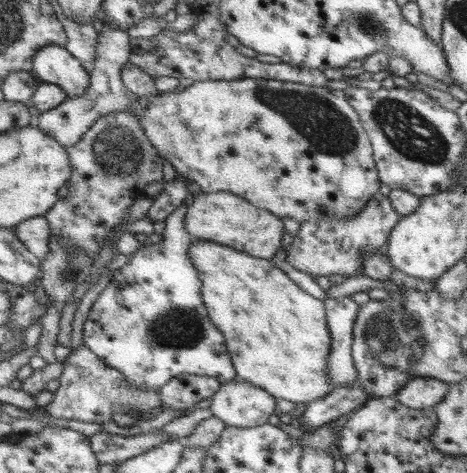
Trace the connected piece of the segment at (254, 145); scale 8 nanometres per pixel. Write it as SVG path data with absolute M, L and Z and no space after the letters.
M104 25L103 30L97 36L97 49L95 54L97 59L90 70L89 89L83 96L68 97L63 104L58 107L39 111L38 127L45 134L52 135L65 148L73 147L89 132L93 125L100 120L101 117L111 113L125 113L132 110L139 115L140 123L145 129L145 134L151 139L152 143L161 152L161 156L167 159L174 167L174 170L181 174L187 182L195 182L203 193L205 192L231 192L241 195L248 199L249 202L264 207L265 210L272 211L278 217L288 216L294 218L299 223L307 222L315 218L320 218L322 214L328 214L333 218L353 218L359 214L367 203L379 192L381 186L380 172L374 159L374 149L372 148L372 139L364 123L361 122L360 114L353 108L352 103L348 101L348 96L342 90L328 90L327 87L313 87L301 85L295 82L282 82L277 80L268 80L267 78L247 78L236 79L233 81L195 81L191 86L182 92L165 92L156 97L137 97L129 88L126 88L122 80L122 68L129 62L132 57L132 38L127 31L117 30L117 27L107 27Z

